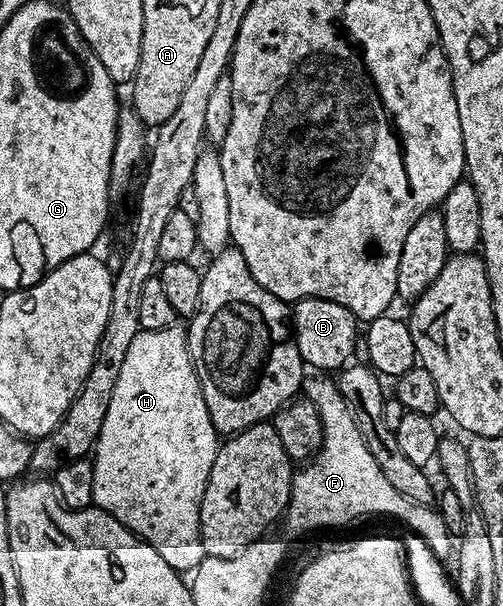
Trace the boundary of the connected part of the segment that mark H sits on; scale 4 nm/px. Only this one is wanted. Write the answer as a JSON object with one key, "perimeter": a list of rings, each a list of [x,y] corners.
{"perimeter":[[[177,323],[165,329],[141,329],[126,351],[118,383],[114,383],[110,411],[106,411],[106,419],[102,419],[102,431],[91,458],[94,467],[93,506],[105,509],[141,541],[152,545],[177,573],[191,574],[206,556],[200,538],[200,508],[217,448],[218,434],[210,419],[210,411],[206,411],[206,399],[188,350],[187,328]]]}

